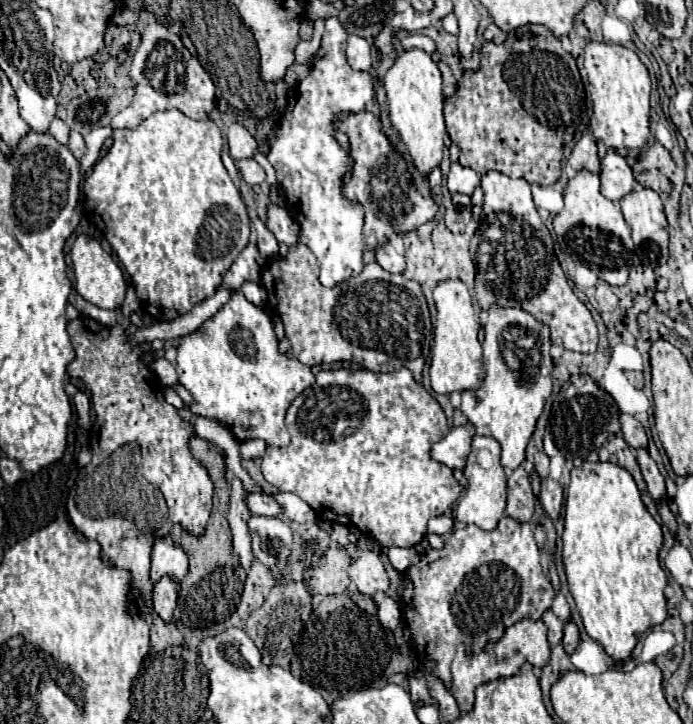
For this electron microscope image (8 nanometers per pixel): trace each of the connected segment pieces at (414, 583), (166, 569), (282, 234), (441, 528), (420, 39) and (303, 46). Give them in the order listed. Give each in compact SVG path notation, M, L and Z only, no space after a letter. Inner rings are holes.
M503 517L493 531L483 531L477 525L467 525L463 529L455 529L447 539L443 549L431 549L421 555L419 563L411 565L403 573L403 595L401 607L407 629L411 633L413 651L435 663L433 675L443 681L443 685L451 691L451 661L455 647L463 643L469 653L481 653L489 643L501 641L505 629L515 625L521 619L541 619L541 615L551 607L553 587L549 579L541 571L539 563L539 547L535 543L533 531L529 523L517 523L515 519Z
M157 539L151 553L151 581L159 581L163 575L171 575L175 581L181 581L187 571L187 555L181 545L163 539Z
M271 203L267 207L267 229L277 237L277 241L283 241L285 245L295 245L299 227L297 221L287 213L285 207Z
M441 515L437 519L431 519L429 521L429 527L427 527L429 533L437 533L437 535L447 535L453 531L453 517L451 515Z
M411 33L411 35L401 39L401 51L409 51L409 49L423 49L427 53L433 53L435 51L435 43L425 35Z
M323 19L315 21L315 33L313 33L313 37L311 37L309 41L301 41L301 43L297 45L297 51L295 51L295 61L297 61L297 63L309 65L309 63L313 61L319 45L321 45L323 29L325 29L325 21L323 21Z

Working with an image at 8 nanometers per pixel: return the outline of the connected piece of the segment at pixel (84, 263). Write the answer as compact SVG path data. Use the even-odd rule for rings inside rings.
M77 235L71 247L71 261L75 269L75 289L83 299L87 299L89 303L101 309L117 309L123 303L127 289L123 273L119 265L113 261L113 257L101 247L99 241L95 241L89 235Z

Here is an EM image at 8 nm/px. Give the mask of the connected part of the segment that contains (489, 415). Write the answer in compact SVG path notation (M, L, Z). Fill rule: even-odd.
M493 305L487 311L488 319L483 326L485 332L485 341L483 341L483 363L487 369L487 377L481 389L477 391L465 391L463 403L461 403L461 411L463 415L469 419L469 423L475 427L477 435L489 435L495 437L501 445L501 463L503 467L515 469L525 461L525 447L527 441L531 439L533 431L535 431L535 423L543 411L545 401L551 395L551 369L553 369L553 359L549 355L549 327L539 323L539 341L541 341L541 369L537 371L537 375L531 375L527 379L521 377L519 371L513 371L503 355L503 343L501 343L501 333L503 329L507 329L511 325L511 313L517 311L517 319L513 319L515 325L523 325L525 317L529 319L529 315L525 315L525 311L521 308L504 308L499 305ZM519 315L523 317L519 321Z

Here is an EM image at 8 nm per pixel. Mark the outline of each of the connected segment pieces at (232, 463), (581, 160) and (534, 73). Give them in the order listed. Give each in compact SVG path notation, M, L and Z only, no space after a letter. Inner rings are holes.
M181 407L181 409L177 409L177 411L179 411L181 419L187 421L199 437L203 437L203 439L215 443L215 445L223 451L225 463L227 463L227 473L229 473L229 475L237 475L237 477L243 481L243 485L245 485L247 491L259 491L257 485L253 483L253 479L241 469L239 443L237 443L237 439L231 435L231 431L229 431L225 425L221 425L221 423L215 421L215 419L207 419L207 417L195 415L189 407Z
M585 129L581 139L575 143L569 155L569 165L579 171L579 169L589 169L591 173L599 173L599 157L597 157L597 145L595 139L591 137L591 131Z
M523 25L519 29L515 29L505 43L501 45L495 45L495 43L485 43L483 49L481 49L481 65L479 65L479 71L473 75L473 73L463 73L463 77L459 79L459 85L457 85L457 91L453 97L445 99L445 107L443 107L443 117L445 117L445 127L447 127L447 133L451 137L451 143L455 143L461 153L459 153L459 163L461 165L469 165L471 169L475 169L477 173L485 173L489 169L497 169L509 177L521 177L529 183L537 183L537 185L551 185L559 179L559 173L561 173L561 153L563 153L563 145L567 141L573 139L573 133L575 133L575 125L577 121L581 121L585 113L585 89L583 89L583 83L581 83L581 75L577 71L577 65L575 65L575 59L571 57L571 53L567 53L563 47L561 47L561 41L545 27L533 27L533 25Z

